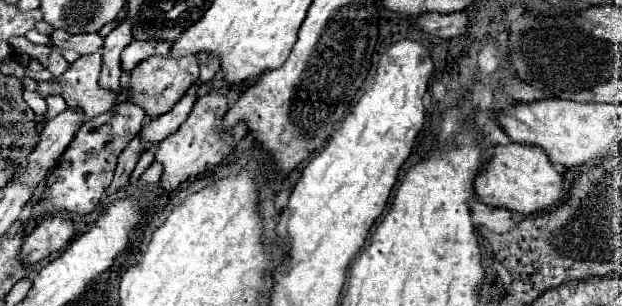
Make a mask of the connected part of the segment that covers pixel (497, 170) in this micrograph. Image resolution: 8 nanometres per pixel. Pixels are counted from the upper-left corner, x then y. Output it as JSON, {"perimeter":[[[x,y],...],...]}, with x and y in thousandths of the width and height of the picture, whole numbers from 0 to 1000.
{"perimeter":[[[794,474],[785,487],[785,520],[762,585],[768,650],[788,676],[810,676],[833,696],[862,696],[894,670],[907,644],[907,585],[891,559],[881,507],[855,474]]]}

